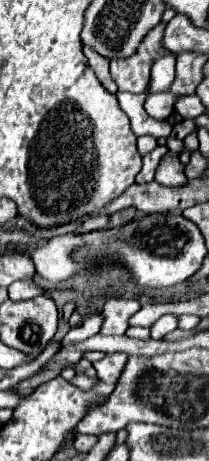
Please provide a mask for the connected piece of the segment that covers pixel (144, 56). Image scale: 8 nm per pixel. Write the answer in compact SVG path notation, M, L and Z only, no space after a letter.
M160 22L156 28L152 28L146 38L142 40L138 52L130 58L124 60L114 60L110 62L110 74L114 78L114 82L118 84L118 90L126 90L126 92L134 92L140 94L144 92L148 80L150 80L150 66L152 62L162 56L168 54L162 46L162 34L164 34L164 24Z

